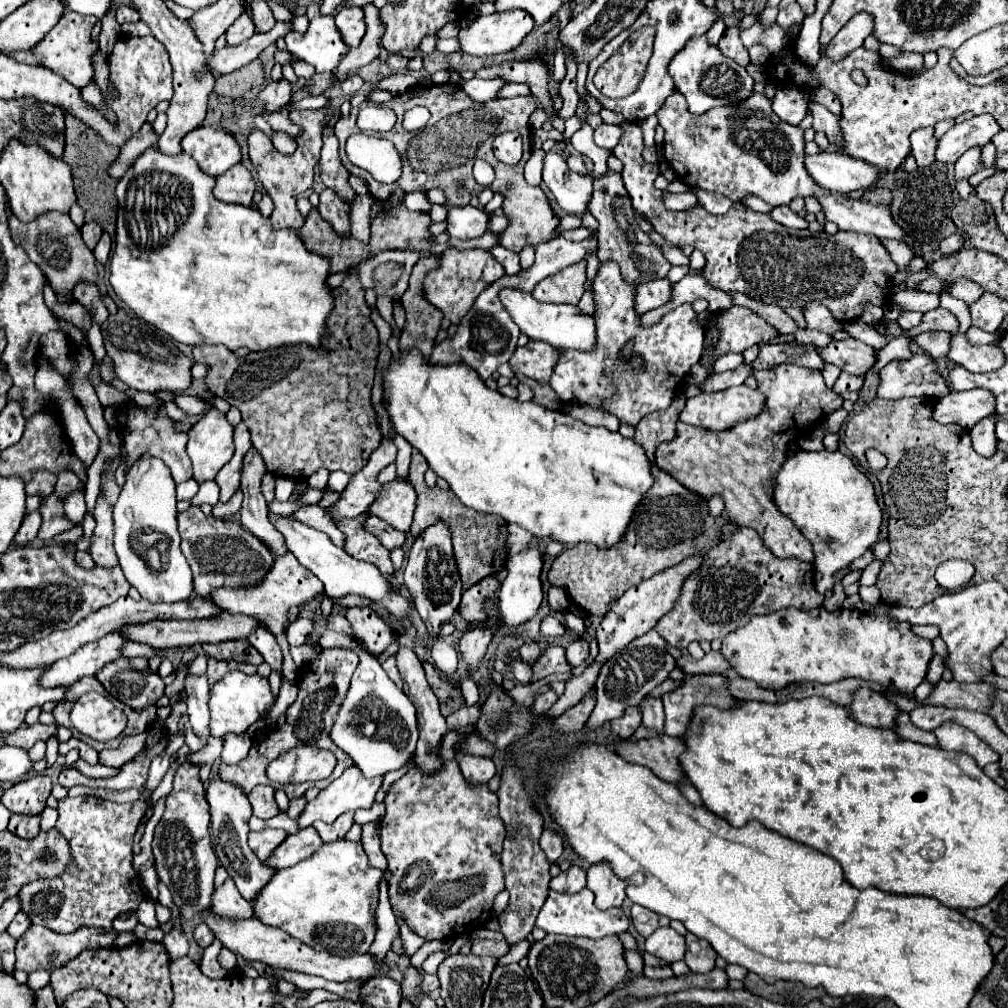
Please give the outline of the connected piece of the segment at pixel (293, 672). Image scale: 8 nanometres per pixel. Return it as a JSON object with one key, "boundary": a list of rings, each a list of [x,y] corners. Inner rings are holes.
{"boundary":[[[291,552],[279,556],[271,568],[271,572],[267,574],[267,578],[259,584],[259,586],[253,586],[253,588],[219,588],[213,592],[213,600],[215,604],[219,604],[219,608],[231,612],[231,614],[249,614],[249,616],[257,616],[261,618],[267,626],[269,626],[269,632],[273,632],[273,636],[277,638],[279,646],[281,646],[281,652],[283,652],[283,676],[285,680],[289,682],[295,682],[297,680],[297,674],[299,674],[299,668],[295,666],[291,654],[289,654],[289,642],[287,642],[287,636],[285,636],[285,626],[289,622],[289,610],[291,608],[301,608],[305,602],[311,602],[315,600],[319,594],[323,592],[323,584],[319,582],[319,578],[315,578],[313,572],[307,572],[307,568],[303,568],[295,556],[291,556]]]}

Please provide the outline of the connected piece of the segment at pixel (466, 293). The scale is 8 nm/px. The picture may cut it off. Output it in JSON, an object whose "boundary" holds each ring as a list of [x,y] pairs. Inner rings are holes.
{"boundary":[[[445,250],[441,256],[441,268],[433,270],[427,276],[423,288],[427,300],[435,304],[439,310],[443,310],[445,318],[449,318],[451,324],[459,324],[459,320],[475,304],[479,292],[483,292],[483,288],[491,286],[501,276],[505,276],[503,268],[499,268],[499,262],[493,260],[491,252],[487,250]]]}

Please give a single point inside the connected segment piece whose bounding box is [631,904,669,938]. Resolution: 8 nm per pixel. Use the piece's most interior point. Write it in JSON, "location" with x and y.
{"location":[645,921]}

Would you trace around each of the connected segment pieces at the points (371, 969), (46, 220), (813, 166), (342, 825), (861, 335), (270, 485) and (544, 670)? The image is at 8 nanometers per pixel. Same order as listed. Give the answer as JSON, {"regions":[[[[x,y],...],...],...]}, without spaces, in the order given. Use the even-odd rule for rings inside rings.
{"regions":[[[[209,914],[205,918],[205,924],[215,932],[215,936],[223,942],[225,948],[233,950],[235,954],[241,954],[243,958],[261,960],[261,962],[265,962],[267,966],[273,966],[273,968],[289,968],[289,970],[297,970],[297,972],[313,974],[313,976],[323,976],[323,978],[333,980],[333,982],[367,980],[371,976],[385,974],[389,970],[385,960],[377,960],[373,954],[363,954],[363,956],[331,956],[327,952],[317,952],[315,948],[311,948],[311,946],[307,946],[307,944],[287,936],[287,932],[283,932],[279,928],[265,926],[257,918],[241,920],[237,924],[231,924],[231,922],[227,922],[225,918],[221,918],[217,914]]],[[[47,212],[39,216],[39,220],[23,224],[15,216],[9,220],[11,236],[15,244],[19,244],[27,256],[43,270],[47,276],[57,302],[59,304],[73,304],[73,290],[79,280],[95,282],[97,280],[97,266],[95,266],[95,256],[93,252],[83,244],[83,238],[79,236],[79,228],[71,222],[69,214],[63,212]]],[[[839,152],[807,154],[805,164],[807,172],[821,188],[843,194],[867,188],[879,178],[879,168]]],[[[345,812],[341,814],[333,824],[325,824],[325,822],[315,822],[313,824],[319,832],[319,836],[325,840],[325,842],[335,842],[335,840],[341,840],[347,830],[353,826],[353,812]]],[[[857,318],[857,320],[853,320],[853,322],[845,322],[845,330],[851,334],[851,338],[861,340],[861,342],[873,346],[875,350],[885,348],[887,342],[889,342],[889,338],[887,338],[885,334],[877,332],[871,324],[863,322],[861,318]]],[[[271,472],[263,478],[261,482],[261,492],[265,496],[265,500],[271,504],[275,500],[275,476],[271,476]]],[[[551,646],[545,650],[545,654],[533,664],[533,682],[551,676],[551,674],[567,674],[571,672],[571,666],[565,660],[565,650],[561,646]]]]}

